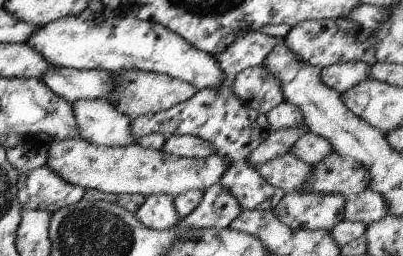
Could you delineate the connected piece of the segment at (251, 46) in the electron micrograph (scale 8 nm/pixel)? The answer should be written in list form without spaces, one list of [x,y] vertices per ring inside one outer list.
[[[250,32],[228,44],[214,59],[226,77],[233,77],[244,68],[260,66],[268,52],[280,42],[280,37]]]

